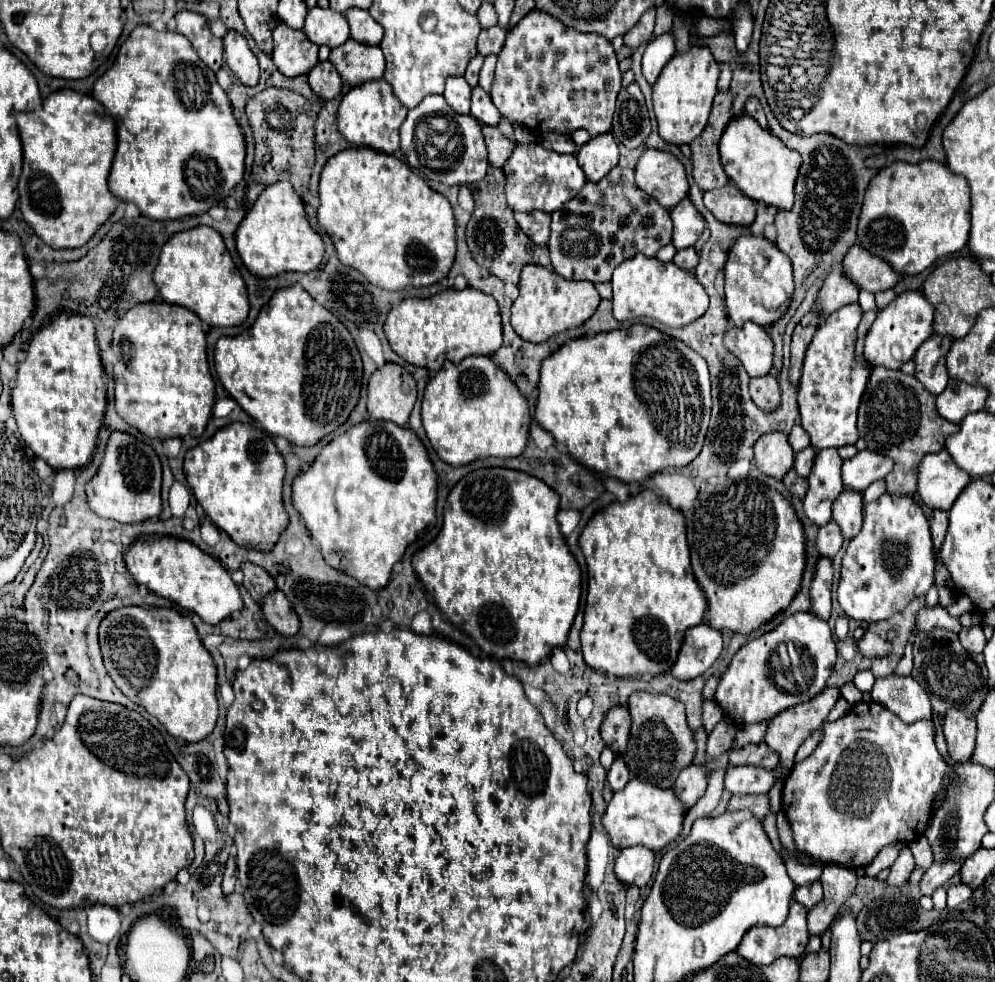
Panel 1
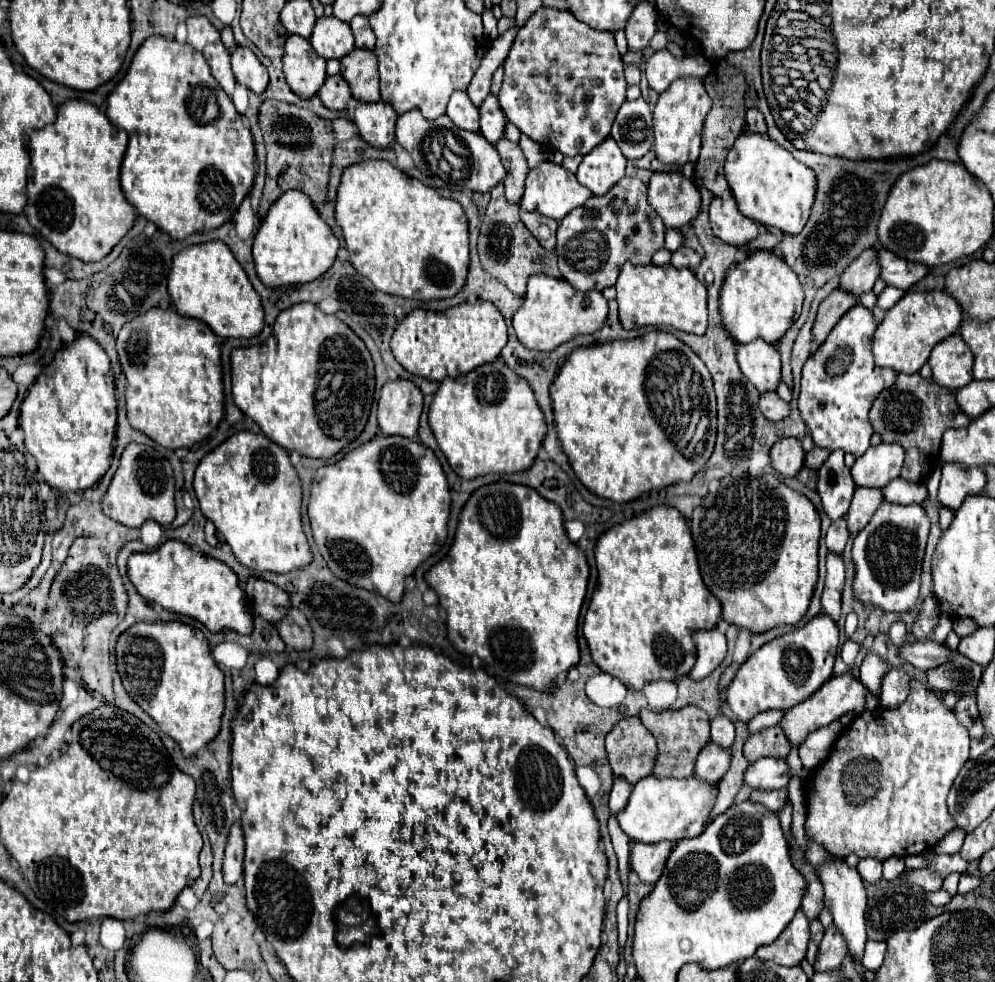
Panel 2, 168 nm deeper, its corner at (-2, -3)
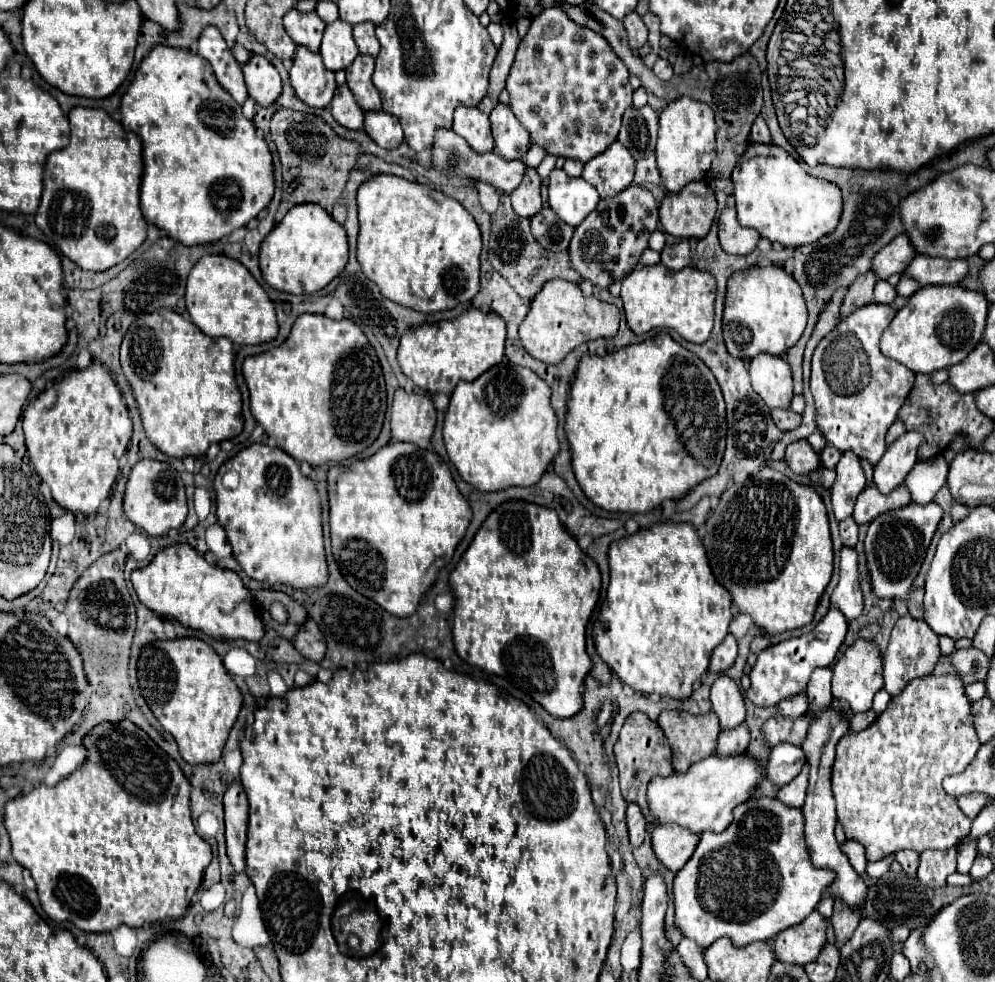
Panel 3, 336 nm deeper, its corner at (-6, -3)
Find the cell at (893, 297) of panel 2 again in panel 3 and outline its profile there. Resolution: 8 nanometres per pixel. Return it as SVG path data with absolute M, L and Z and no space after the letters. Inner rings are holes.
M901 276L899 284L897 284L897 296L905 296L909 298L913 292L919 290L919 284L915 284L915 280L907 278L907 276Z

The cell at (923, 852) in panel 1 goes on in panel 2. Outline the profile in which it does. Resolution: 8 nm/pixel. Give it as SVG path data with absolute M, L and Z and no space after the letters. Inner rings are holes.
M957 828L957 830L951 830L951 832L933 848L933 852L937 852L937 854L955 854L955 852L959 852L959 848L961 848L961 844L963 844L963 838L965 838L965 834L959 832L959 828Z

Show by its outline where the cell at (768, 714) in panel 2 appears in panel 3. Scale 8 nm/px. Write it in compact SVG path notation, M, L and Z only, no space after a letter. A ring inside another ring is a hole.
M799 694L799 696L793 696L793 698L787 698L787 700L781 700L779 702L779 714L781 716L791 716L791 718L799 718L803 712L807 710L807 698L805 694Z

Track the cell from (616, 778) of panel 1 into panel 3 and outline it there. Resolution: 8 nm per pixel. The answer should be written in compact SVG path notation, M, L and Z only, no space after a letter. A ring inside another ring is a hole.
M627 804L627 828L629 828L629 838L631 846L639 846L647 834L647 822L637 804Z

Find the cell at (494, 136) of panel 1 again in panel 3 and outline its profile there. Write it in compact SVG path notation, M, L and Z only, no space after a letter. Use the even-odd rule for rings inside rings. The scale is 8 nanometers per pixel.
M525 166L523 182L509 196L511 196L513 210L519 216L523 216L523 218L529 218L531 214L539 212L539 208L543 208L543 200L541 200L541 180L539 180L535 168Z

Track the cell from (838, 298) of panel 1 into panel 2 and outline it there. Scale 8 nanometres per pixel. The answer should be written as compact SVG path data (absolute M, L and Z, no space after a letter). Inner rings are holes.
M871 246L843 272L839 288L861 296L873 288L875 280L879 278L879 272L879 246Z

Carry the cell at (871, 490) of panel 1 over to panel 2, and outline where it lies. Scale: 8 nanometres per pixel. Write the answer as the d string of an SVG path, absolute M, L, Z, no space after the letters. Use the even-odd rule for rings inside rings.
M903 478L891 480L883 488L883 494L889 502L899 502L899 504L921 504L929 498L925 482L909 484L909 480L903 480Z

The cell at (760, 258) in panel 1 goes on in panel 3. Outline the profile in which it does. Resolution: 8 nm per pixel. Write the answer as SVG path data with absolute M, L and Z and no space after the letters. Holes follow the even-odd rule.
M753 266L747 270L739 270L729 278L725 292L725 308L723 308L723 338L731 356L741 360L749 360L759 352L783 356L787 348L797 344L799 336L805 330L805 324L807 324L807 306L803 292L799 284L793 280L793 276L787 274L781 266L765 266L765 268Z

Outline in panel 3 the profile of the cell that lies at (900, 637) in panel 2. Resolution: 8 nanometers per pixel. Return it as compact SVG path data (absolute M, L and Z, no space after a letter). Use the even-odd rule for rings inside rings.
M903 616L897 620L891 642L887 646L887 652L883 656L883 678L885 678L885 690L895 698L909 680L917 678L919 674L931 674L933 666L937 664L941 652L939 652L939 636L927 626L925 620L915 620L911 616Z

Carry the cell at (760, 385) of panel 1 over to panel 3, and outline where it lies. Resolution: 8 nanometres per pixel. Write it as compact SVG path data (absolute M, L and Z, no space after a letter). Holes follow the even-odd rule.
M775 408L771 410L773 422L781 428L781 430L793 430L801 424L801 416L795 414L793 410L783 410L783 408Z

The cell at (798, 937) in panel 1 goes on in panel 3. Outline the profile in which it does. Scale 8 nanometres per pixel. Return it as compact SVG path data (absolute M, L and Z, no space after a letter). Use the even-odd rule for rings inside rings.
M813 910L795 928L787 928L787 932L779 932L779 936L775 936L773 948L777 960L805 966L819 954L819 948L823 948L825 942L827 942L825 918L817 910Z

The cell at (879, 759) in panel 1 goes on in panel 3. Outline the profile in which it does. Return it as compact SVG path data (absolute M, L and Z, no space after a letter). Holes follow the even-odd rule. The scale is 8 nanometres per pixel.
M957 674L923 676L915 678L907 688L889 702L887 710L875 718L875 722L853 736L843 736L837 744L837 756L833 764L833 796L837 804L839 824L849 840L861 842L867 850L869 862L881 860L887 854L899 850L949 850L957 846L971 820L963 816L957 800L951 800L943 792L943 778L961 774L979 750L979 738L971 720L971 702L963 694L963 682Z

